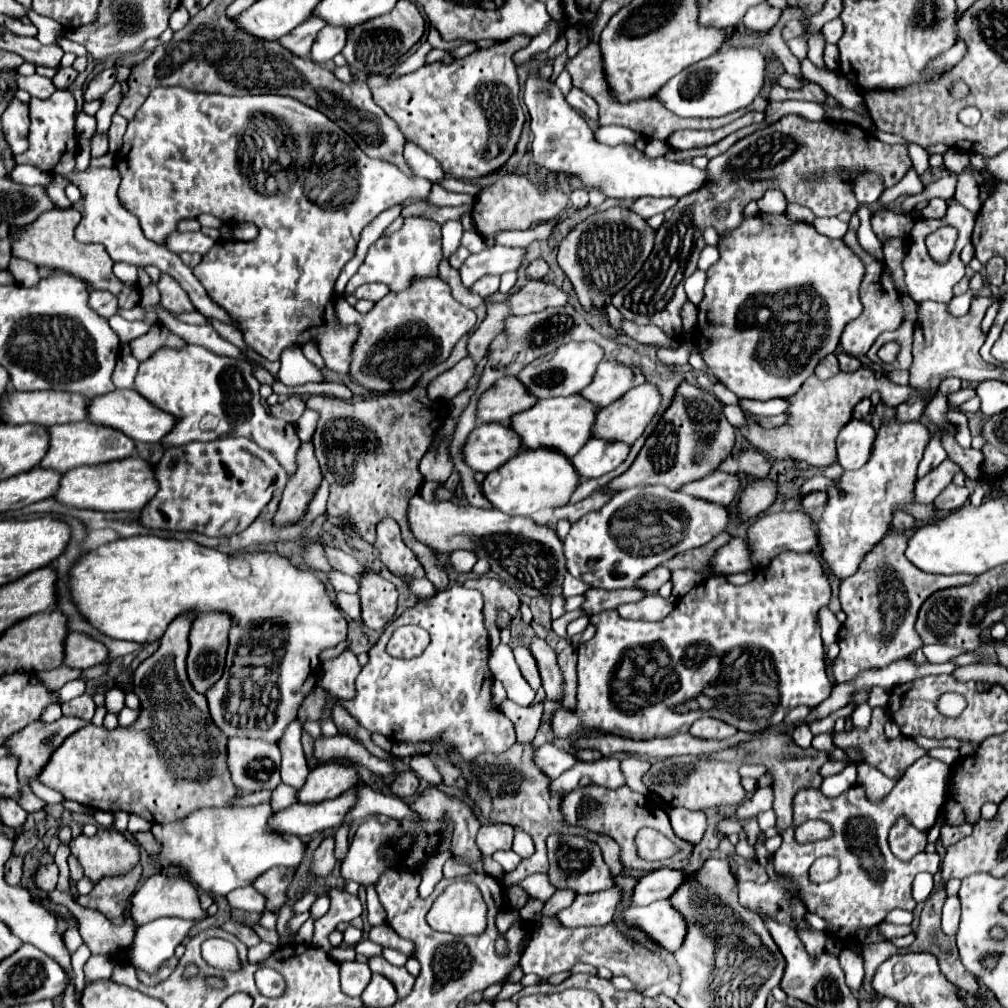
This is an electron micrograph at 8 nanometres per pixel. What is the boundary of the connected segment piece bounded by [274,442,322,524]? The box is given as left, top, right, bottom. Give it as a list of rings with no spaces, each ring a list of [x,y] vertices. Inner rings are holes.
[[[306,442],[298,448],[298,472],[294,472],[294,476],[288,476],[274,522],[276,524],[296,522],[306,512],[306,506],[314,496],[314,490],[318,488],[320,480],[322,472],[314,456],[312,442]]]

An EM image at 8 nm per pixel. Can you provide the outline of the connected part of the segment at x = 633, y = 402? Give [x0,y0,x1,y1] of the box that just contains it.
[594,382,662,444]

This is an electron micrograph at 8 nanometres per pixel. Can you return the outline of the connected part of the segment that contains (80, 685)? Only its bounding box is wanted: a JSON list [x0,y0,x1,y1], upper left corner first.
[58,678,86,702]

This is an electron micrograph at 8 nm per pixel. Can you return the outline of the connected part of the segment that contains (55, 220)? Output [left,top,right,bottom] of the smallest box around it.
[12,210,140,308]

